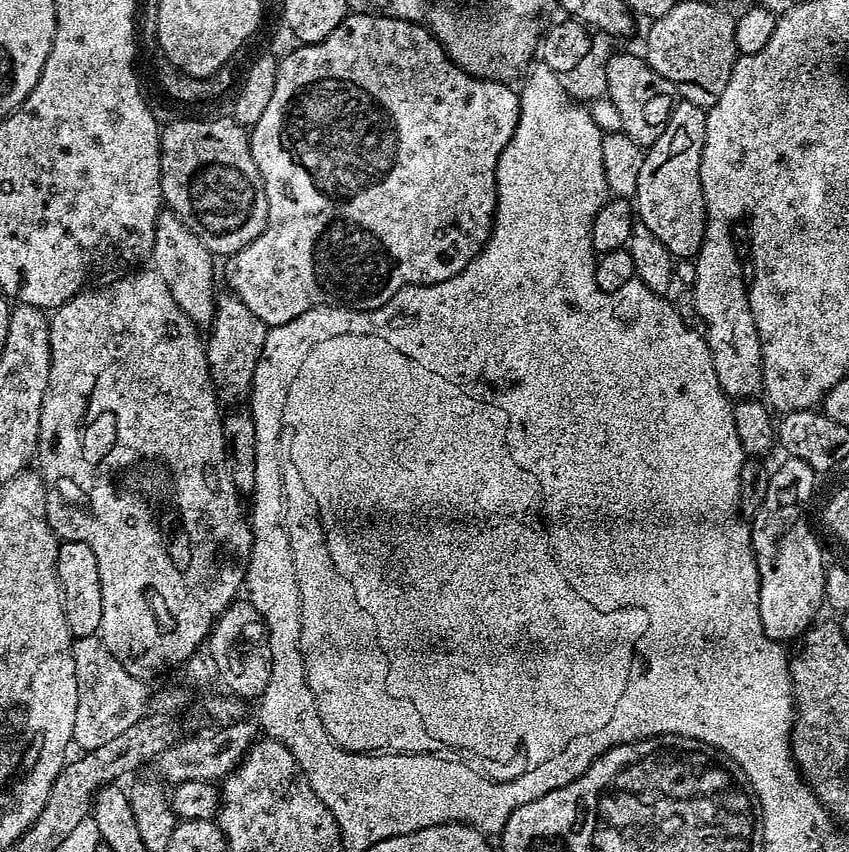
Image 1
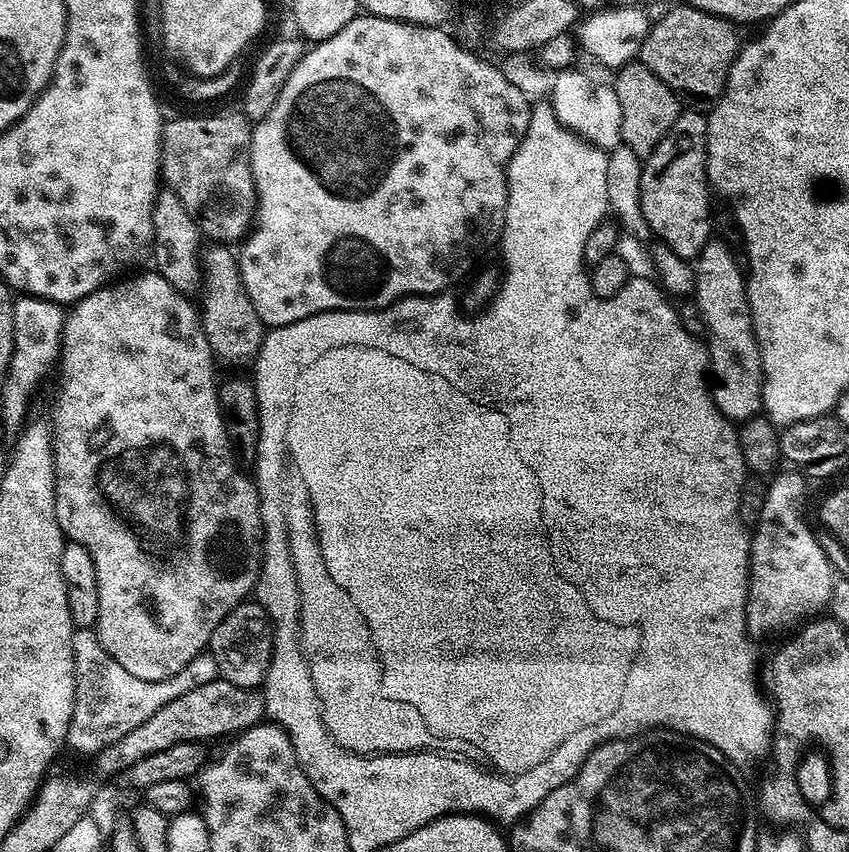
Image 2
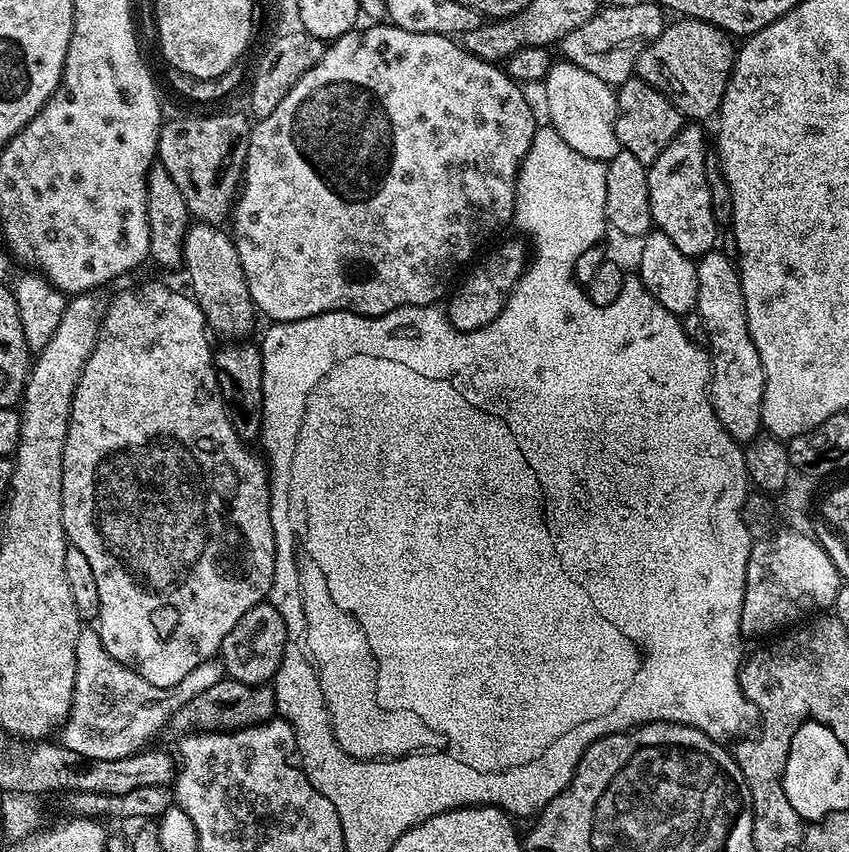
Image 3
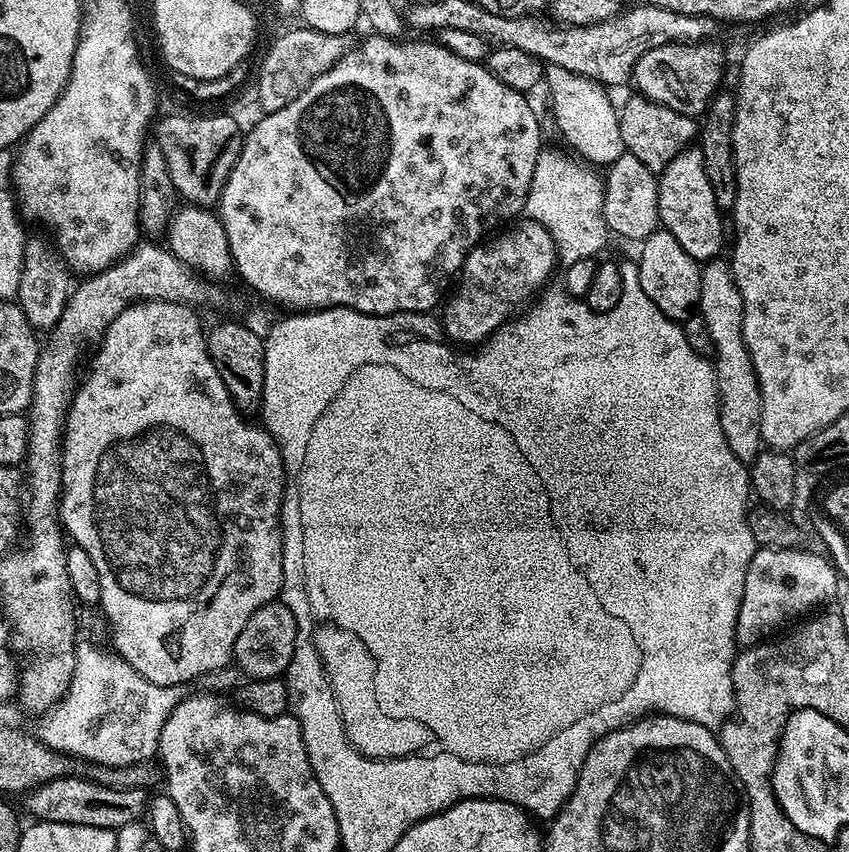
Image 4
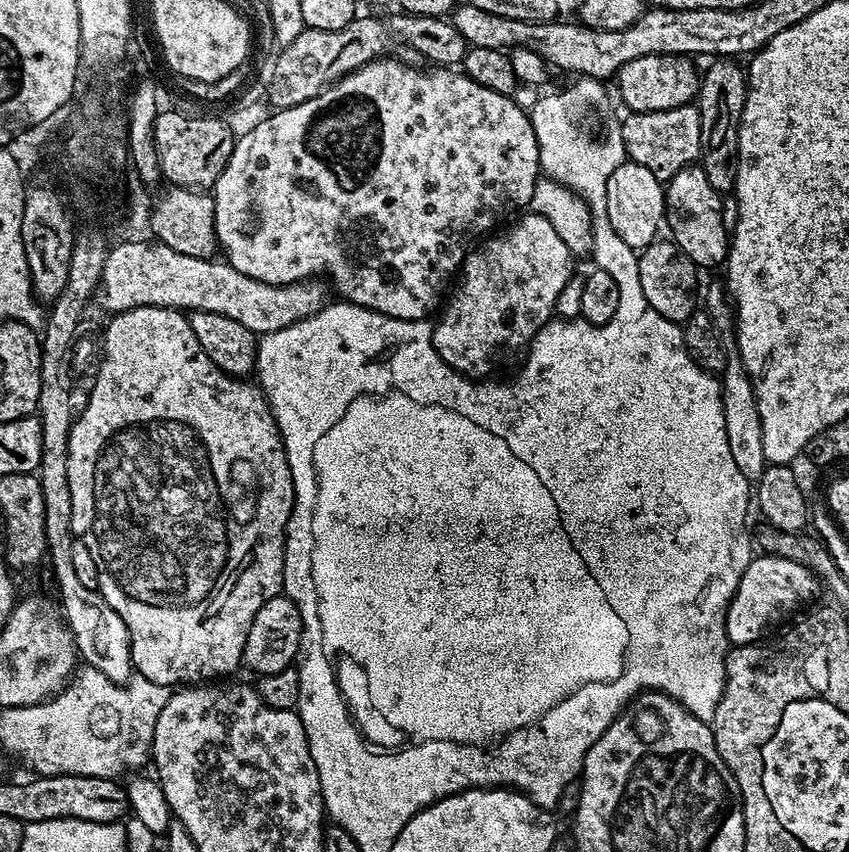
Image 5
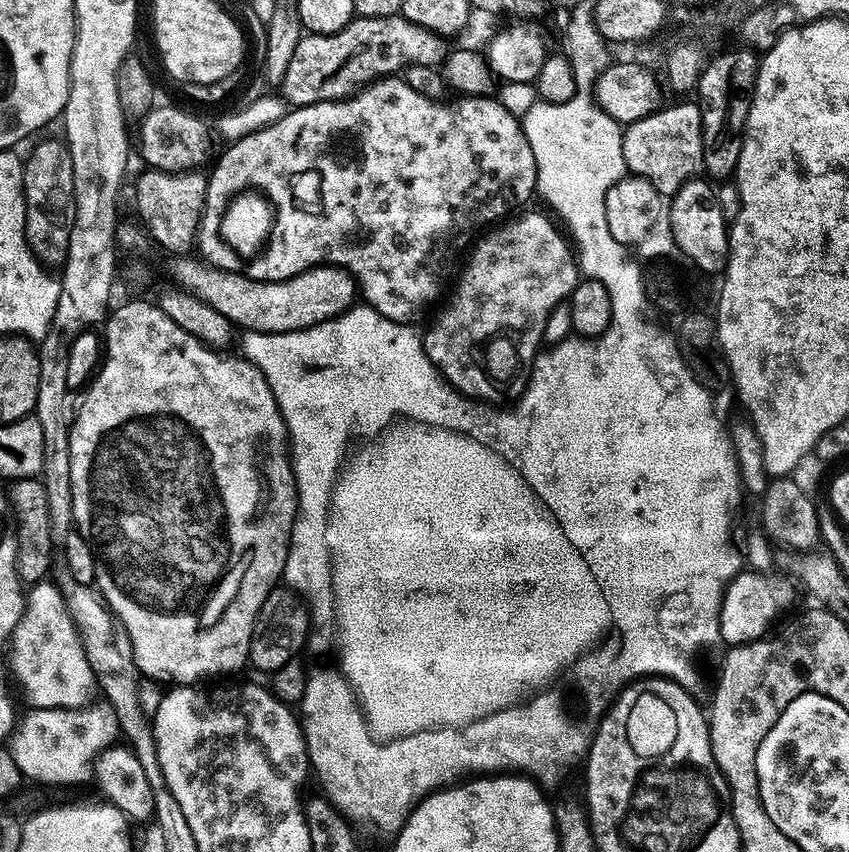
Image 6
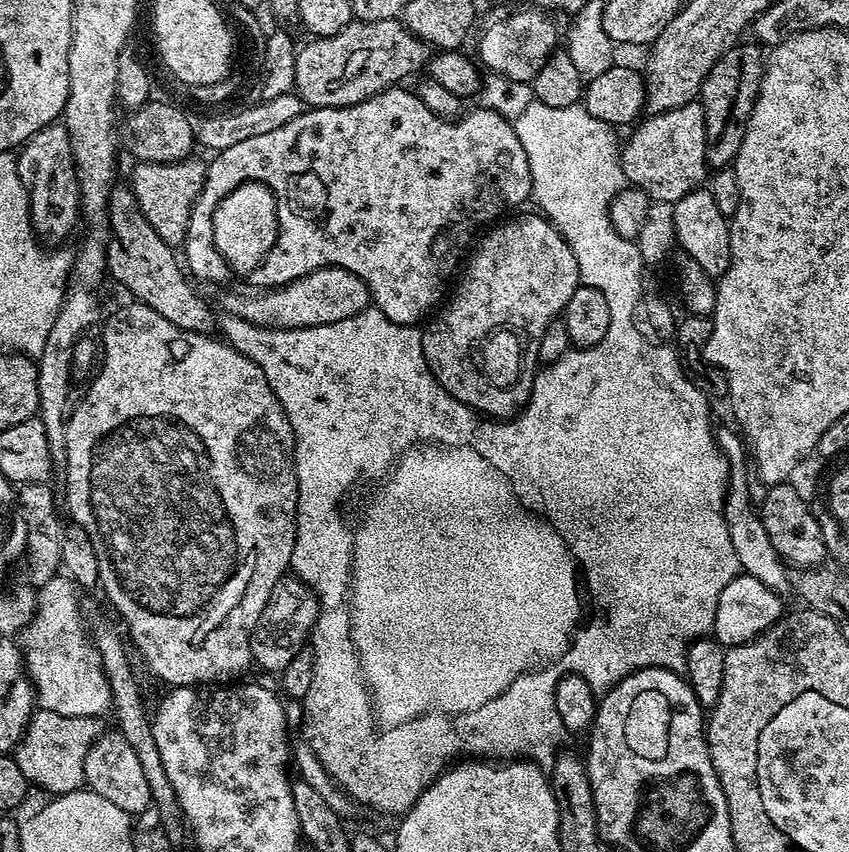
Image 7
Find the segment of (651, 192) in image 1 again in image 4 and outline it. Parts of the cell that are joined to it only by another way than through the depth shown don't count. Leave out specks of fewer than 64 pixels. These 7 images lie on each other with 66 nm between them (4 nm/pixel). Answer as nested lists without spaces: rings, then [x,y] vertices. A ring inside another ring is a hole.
[[[689,146],[681,150],[675,158],[662,169],[657,179],[657,198],[659,223],[662,228],[674,236],[678,245],[699,262],[717,259],[724,248],[724,224],[720,221],[722,209],[714,202],[714,190],[710,190],[710,178],[706,178],[706,170],[702,162],[699,147]]]

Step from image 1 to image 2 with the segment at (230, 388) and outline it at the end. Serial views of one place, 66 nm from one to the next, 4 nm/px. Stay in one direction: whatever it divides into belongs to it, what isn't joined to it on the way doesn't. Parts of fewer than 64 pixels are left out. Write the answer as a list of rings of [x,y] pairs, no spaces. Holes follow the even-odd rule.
[[[212,242],[201,251],[202,283],[198,289],[198,311],[200,324],[204,327],[206,342],[210,342],[213,357],[221,365],[229,364],[236,368],[232,370],[240,370],[243,364],[251,365],[260,353],[266,326],[258,318],[258,310],[254,310],[254,302],[250,302],[250,294],[246,294],[240,281],[240,261],[237,253],[228,248],[231,247],[227,243]]]

